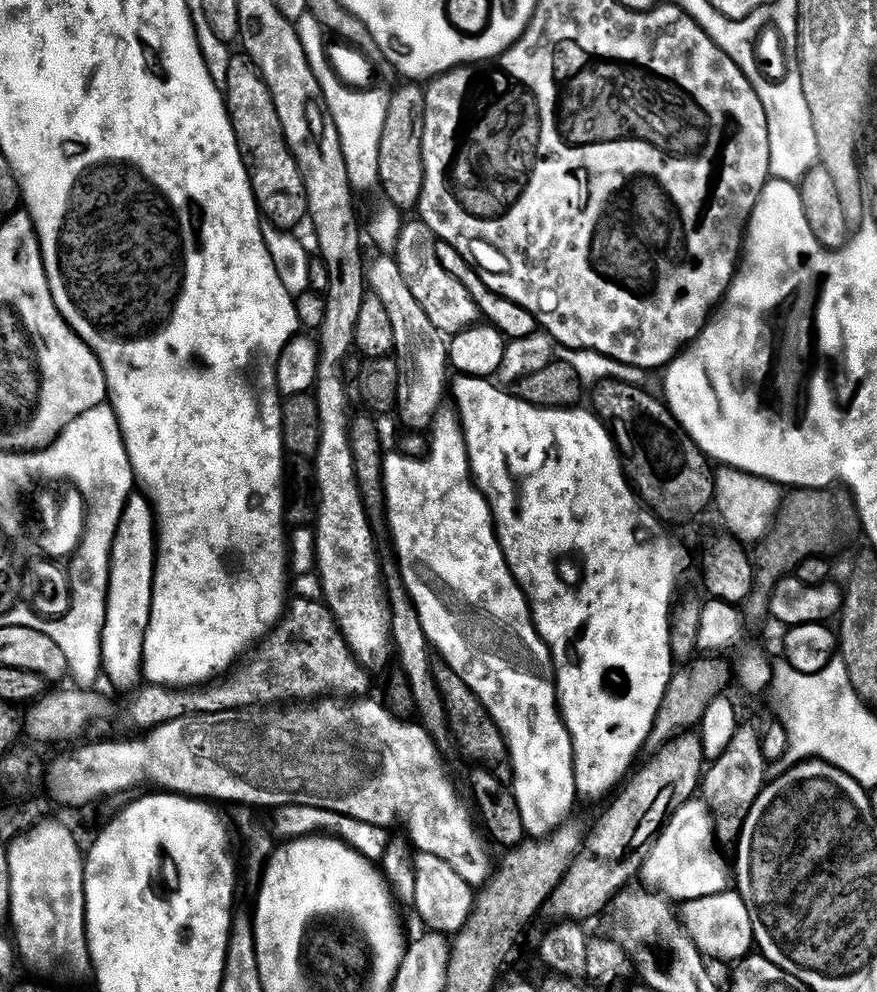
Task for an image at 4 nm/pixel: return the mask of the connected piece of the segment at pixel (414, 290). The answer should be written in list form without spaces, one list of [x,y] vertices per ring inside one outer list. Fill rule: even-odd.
[[[419,218],[413,220],[401,225],[394,259],[402,271],[402,278],[406,279],[410,294],[417,299],[430,322],[446,336],[456,335],[479,321],[480,309],[469,291],[438,262],[437,238],[430,228]]]

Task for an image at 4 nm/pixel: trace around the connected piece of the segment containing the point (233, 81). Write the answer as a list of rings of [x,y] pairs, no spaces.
[[[243,54],[233,55],[222,91],[228,105],[228,117],[234,126],[234,138],[244,156],[244,165],[248,167],[248,180],[252,183],[261,217],[273,228],[296,230],[300,223],[308,220],[306,186],[298,170],[298,162],[286,142],[274,98],[256,71],[254,61]]]

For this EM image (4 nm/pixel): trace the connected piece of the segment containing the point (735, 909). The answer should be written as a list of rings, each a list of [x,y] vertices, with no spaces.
[[[727,890],[710,897],[690,900],[680,910],[678,916],[683,923],[684,932],[705,957],[739,962],[753,951],[756,942],[754,922],[750,922],[750,910],[739,892]]]

